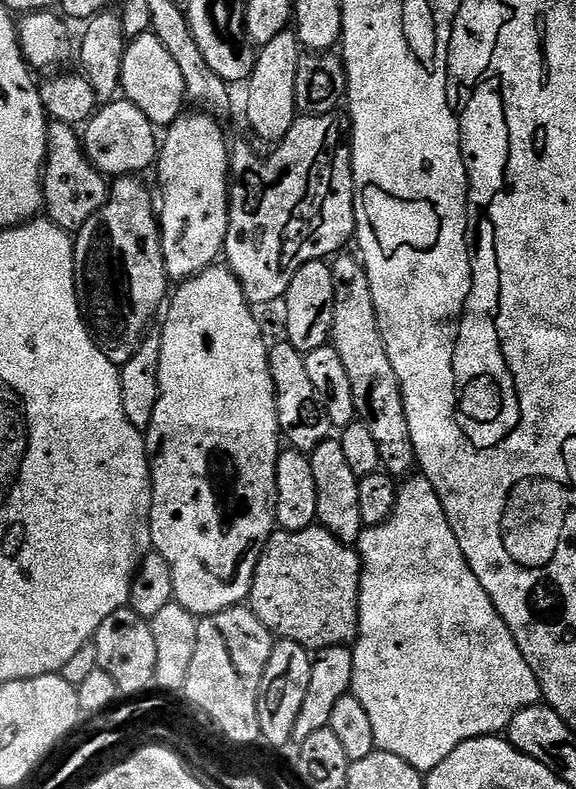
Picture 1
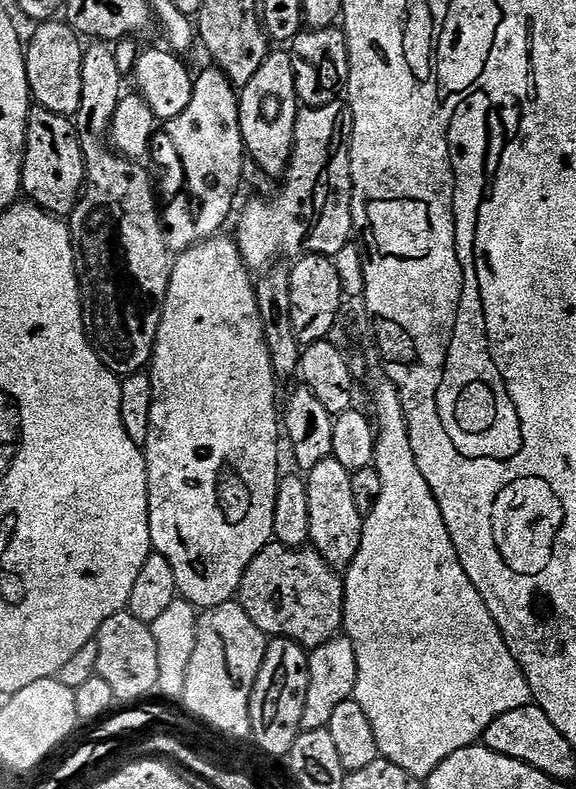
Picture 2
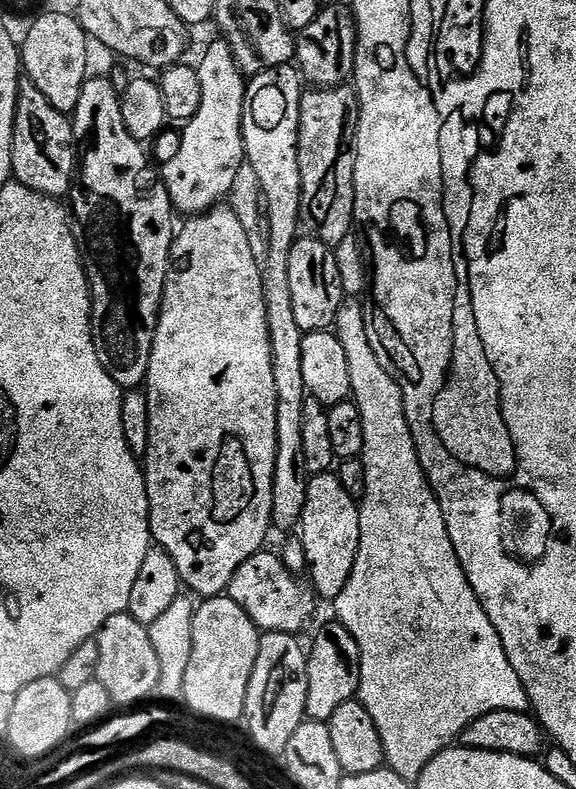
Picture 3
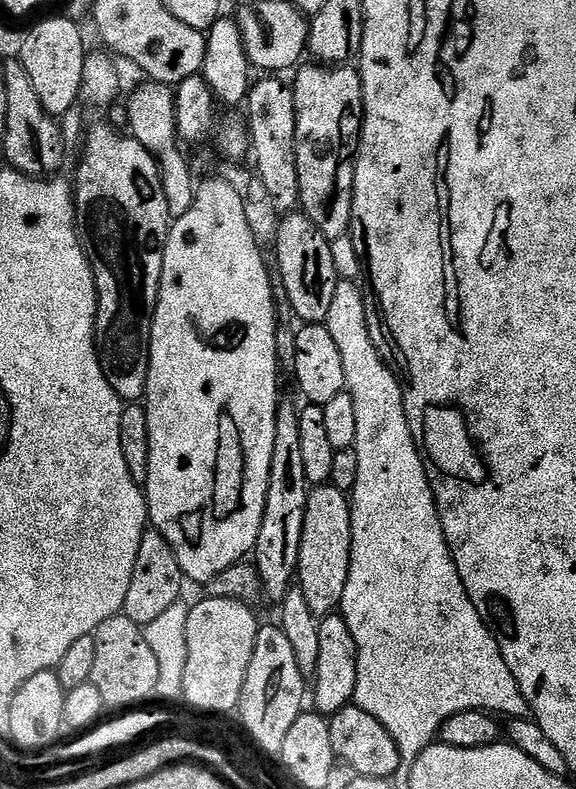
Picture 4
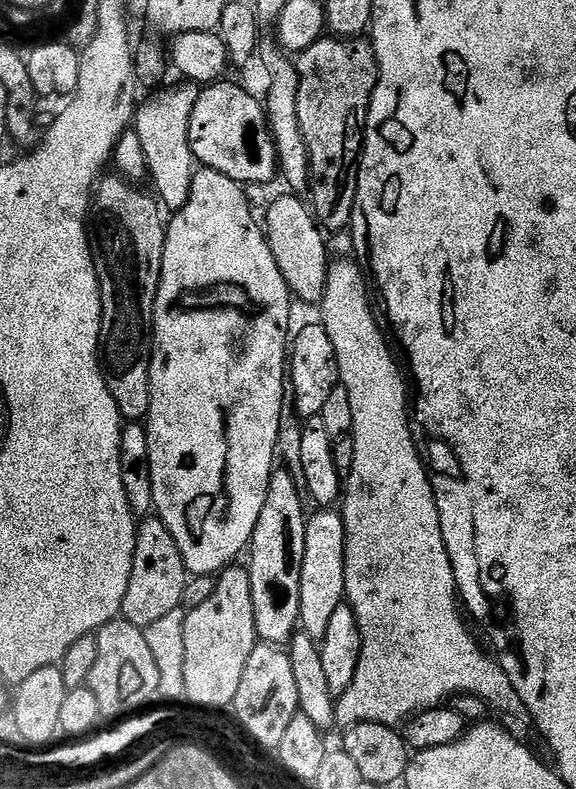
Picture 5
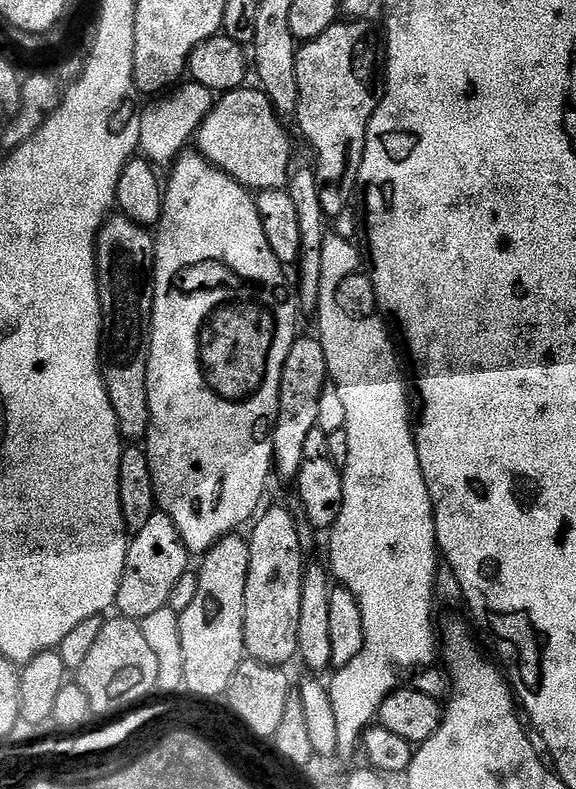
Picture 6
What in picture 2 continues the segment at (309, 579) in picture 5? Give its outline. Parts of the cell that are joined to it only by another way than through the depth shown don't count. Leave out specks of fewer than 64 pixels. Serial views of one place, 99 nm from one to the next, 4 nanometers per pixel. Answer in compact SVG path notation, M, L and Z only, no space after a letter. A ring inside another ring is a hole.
M334 458L318 462L306 476L310 498L310 544L330 567L337 570L347 570L354 562L364 529L364 516L355 505L351 476L346 466Z

